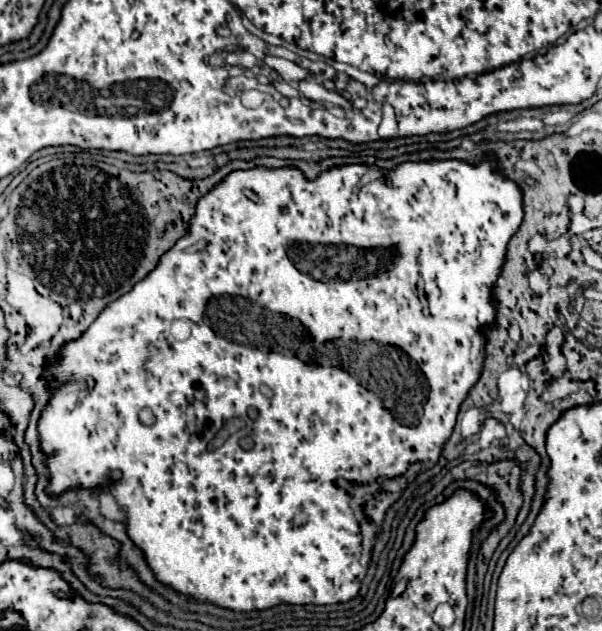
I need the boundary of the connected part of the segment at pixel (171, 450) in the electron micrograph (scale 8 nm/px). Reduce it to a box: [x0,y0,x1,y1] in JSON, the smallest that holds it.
[38,156,524,612]

